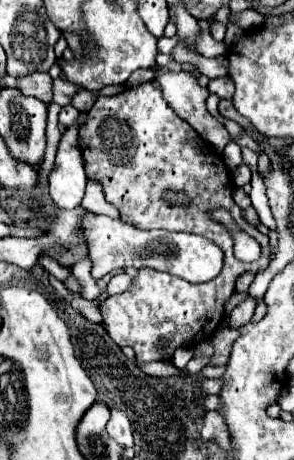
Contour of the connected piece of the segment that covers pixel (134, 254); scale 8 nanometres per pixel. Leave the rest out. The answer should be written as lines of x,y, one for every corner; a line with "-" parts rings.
83,211
81,229
87,245
89,259
93,261
93,277
101,279
103,275
121,269
121,267
149,267
155,271
169,271
189,283
205,283
215,279
223,267
223,251
209,239
193,233
171,233
163,229
135,229
133,225
111,219
107,215
95,215

